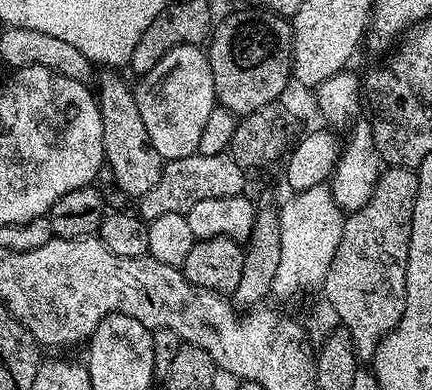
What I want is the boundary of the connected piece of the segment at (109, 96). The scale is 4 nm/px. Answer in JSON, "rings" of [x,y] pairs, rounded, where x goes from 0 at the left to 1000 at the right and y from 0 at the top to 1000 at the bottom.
{"rings":[[[236,174],[225,182],[222,249],[236,310],[236,356],[241,359],[241,415],[264,444],[264,467],[292,497],[326,503],[370,462],[377,405],[347,377],[343,328],[333,328],[333,308],[324,297],[324,277],[315,267],[315,246],[306,221],[280,200],[264,174]]]}

